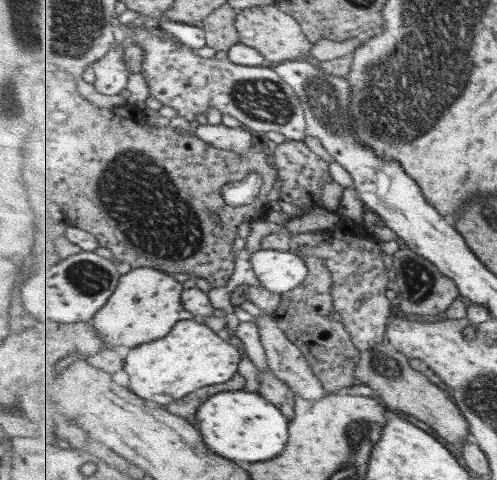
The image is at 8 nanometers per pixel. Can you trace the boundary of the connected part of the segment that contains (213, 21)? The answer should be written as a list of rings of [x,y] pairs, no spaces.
[[[227,3],[216,8],[204,21],[206,46],[216,51],[229,51],[233,45],[241,42],[236,29],[236,18],[239,10]]]

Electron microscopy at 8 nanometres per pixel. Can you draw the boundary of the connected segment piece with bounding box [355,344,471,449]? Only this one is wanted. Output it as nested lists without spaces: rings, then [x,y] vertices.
[[[379,344],[373,349],[360,351],[360,359],[356,366],[356,378],[360,384],[365,384],[377,390],[379,399],[389,409],[405,412],[431,427],[439,437],[447,440],[448,444],[459,449],[471,438],[470,424],[463,417],[457,401],[449,400],[451,391],[441,390],[439,386],[429,381],[421,371],[409,366],[409,360],[393,345]]]

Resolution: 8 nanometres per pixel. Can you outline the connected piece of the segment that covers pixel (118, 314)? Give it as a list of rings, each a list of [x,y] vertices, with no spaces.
[[[149,267],[132,268],[121,275],[119,286],[107,304],[93,318],[101,338],[105,338],[105,348],[139,348],[139,344],[165,338],[179,321],[195,318],[193,312],[183,304],[183,284],[167,272]]]

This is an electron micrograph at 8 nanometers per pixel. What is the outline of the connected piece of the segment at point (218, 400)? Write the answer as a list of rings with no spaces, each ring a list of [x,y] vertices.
[[[245,389],[211,396],[199,408],[197,426],[211,450],[227,458],[241,458],[237,462],[271,460],[283,452],[289,440],[289,420],[281,410],[259,396],[257,391],[247,392]]]

